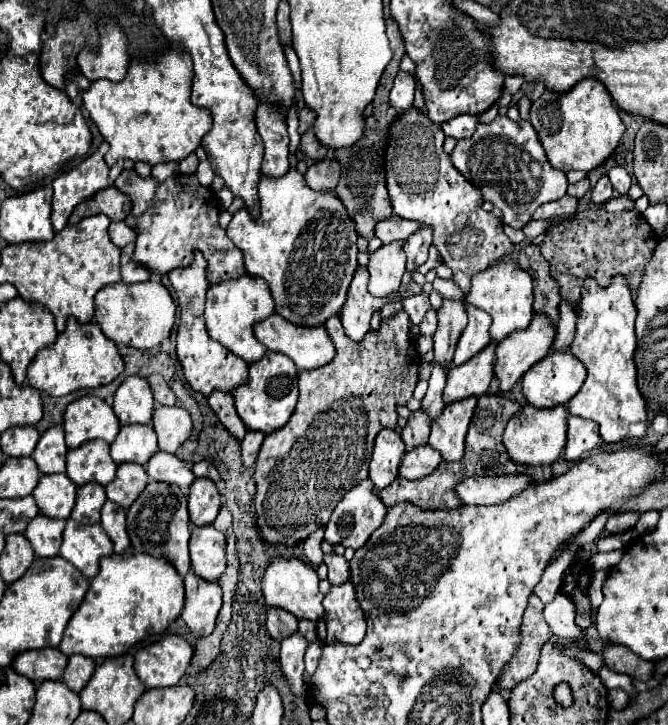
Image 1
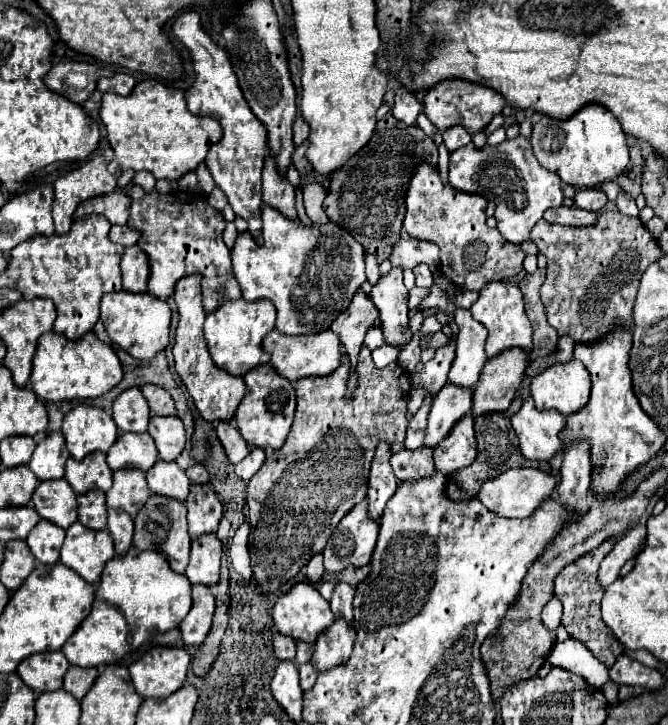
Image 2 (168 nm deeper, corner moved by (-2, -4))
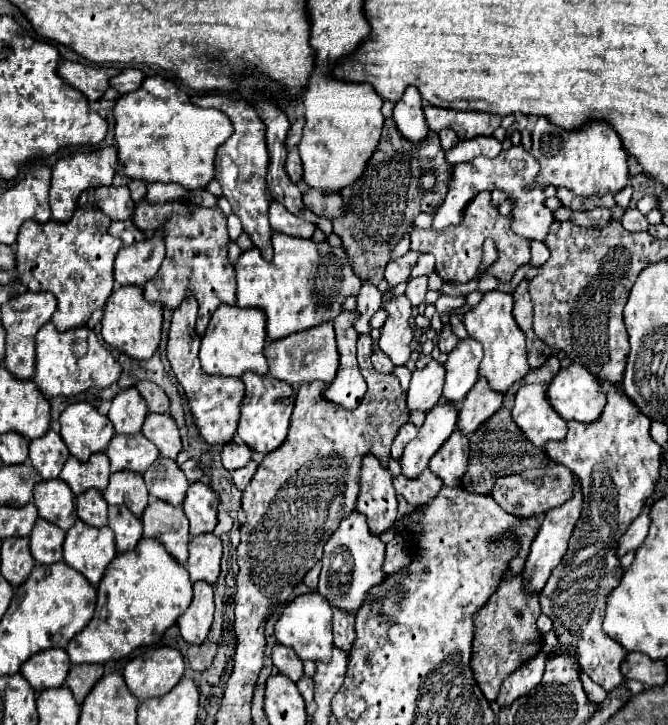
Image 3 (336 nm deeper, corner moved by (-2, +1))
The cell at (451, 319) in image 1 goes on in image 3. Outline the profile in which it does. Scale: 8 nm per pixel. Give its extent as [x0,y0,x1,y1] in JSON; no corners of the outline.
[406,361,444,413]

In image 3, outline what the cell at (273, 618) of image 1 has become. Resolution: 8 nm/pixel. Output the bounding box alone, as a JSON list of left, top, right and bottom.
[272,645,304,683]

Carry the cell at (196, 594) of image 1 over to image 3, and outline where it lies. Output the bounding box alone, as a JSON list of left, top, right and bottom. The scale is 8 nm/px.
[178,581,214,645]

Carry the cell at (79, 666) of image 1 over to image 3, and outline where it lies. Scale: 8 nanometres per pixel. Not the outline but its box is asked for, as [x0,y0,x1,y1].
[66,665,104,703]

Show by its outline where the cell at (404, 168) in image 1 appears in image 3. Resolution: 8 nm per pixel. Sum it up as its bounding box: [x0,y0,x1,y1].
[410,191,530,283]

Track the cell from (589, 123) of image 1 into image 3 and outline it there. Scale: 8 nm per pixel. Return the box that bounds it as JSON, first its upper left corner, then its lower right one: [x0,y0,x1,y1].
[532,117,628,197]

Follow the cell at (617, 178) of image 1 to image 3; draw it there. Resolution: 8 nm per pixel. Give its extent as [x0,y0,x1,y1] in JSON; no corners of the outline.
[622,209,648,231]

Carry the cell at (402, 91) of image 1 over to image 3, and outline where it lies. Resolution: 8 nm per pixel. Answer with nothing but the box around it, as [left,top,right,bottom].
[394,87,428,141]

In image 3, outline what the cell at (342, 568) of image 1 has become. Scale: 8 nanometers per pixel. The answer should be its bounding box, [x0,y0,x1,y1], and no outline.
[334,609,356,653]

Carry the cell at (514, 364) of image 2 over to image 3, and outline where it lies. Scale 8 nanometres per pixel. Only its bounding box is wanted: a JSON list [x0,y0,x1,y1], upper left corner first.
[456,379,504,435]

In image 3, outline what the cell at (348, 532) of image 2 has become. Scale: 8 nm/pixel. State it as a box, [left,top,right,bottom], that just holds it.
[318,511,386,613]

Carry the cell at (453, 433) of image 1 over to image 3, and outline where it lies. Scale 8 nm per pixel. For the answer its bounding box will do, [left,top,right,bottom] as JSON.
[428,431,470,487]

